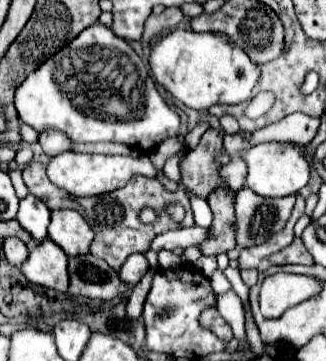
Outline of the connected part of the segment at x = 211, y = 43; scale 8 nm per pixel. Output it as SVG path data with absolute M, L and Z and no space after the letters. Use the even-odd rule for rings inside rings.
M175 28L153 44L149 70L157 86L193 110L207 110L213 104L241 104L251 98L251 90L259 80L257 66L227 36L197 34L185 28Z

